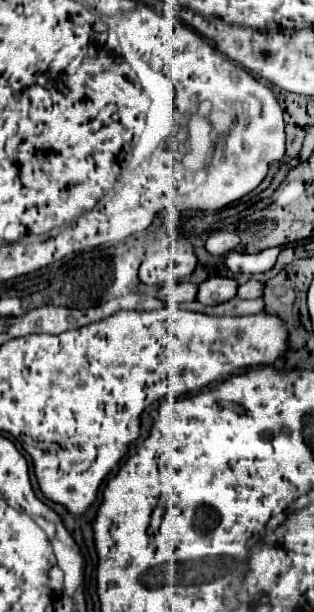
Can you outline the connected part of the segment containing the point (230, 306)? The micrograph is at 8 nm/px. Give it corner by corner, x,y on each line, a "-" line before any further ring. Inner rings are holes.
238,296
222,304
222,316
250,316
262,312
264,302
262,298
256,300
240,300

